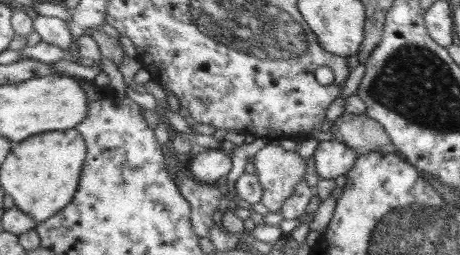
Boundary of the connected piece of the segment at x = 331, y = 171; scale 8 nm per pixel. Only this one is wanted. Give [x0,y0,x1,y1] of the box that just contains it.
[314,139,358,180]

